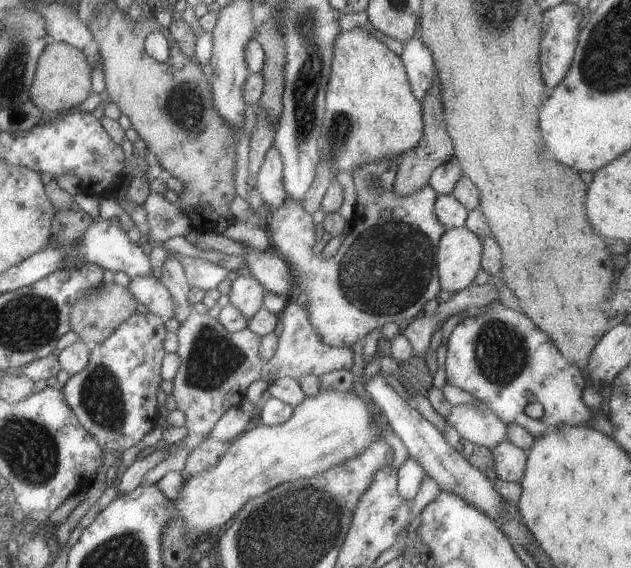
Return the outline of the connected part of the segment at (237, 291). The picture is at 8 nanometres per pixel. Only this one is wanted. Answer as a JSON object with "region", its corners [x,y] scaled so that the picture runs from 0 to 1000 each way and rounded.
{"region":[[[399,486],[366,488],[363,535],[396,563],[417,540],[418,507]]]}

